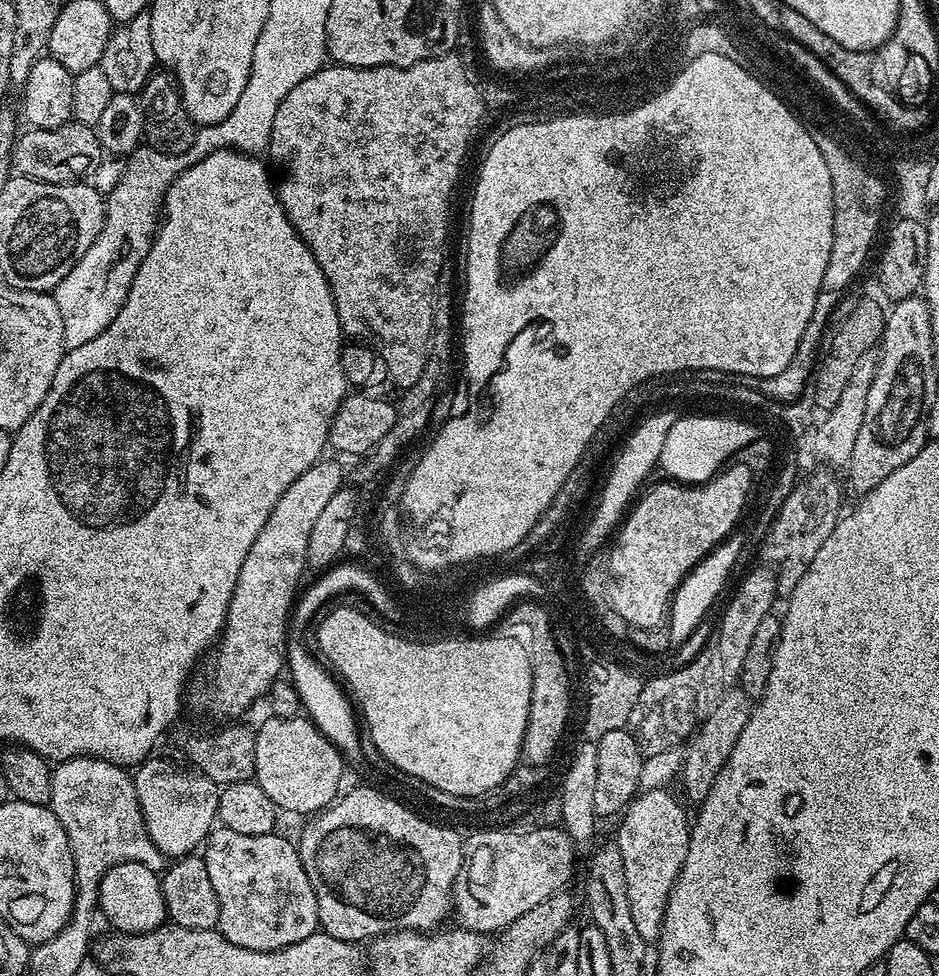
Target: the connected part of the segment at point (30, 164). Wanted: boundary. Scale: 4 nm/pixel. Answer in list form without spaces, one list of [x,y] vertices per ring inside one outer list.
[[[69,122],[58,126],[54,130],[42,130],[41,128],[29,127],[28,132],[19,133],[12,149],[12,166],[19,175],[27,176],[29,180],[41,180],[47,184],[66,184],[80,182],[91,177],[92,172],[99,166],[102,159],[100,139],[89,125]]]

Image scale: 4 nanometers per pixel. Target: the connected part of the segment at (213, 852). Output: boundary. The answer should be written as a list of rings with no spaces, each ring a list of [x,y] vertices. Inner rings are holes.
[[[216,826],[203,845],[206,874],[210,874],[214,894],[218,894],[218,931],[234,946],[273,952],[310,938],[320,928],[318,898],[314,898],[310,878],[302,866],[300,849],[280,835],[237,834]]]

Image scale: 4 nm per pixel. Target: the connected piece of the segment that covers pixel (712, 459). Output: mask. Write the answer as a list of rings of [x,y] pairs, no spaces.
[[[690,415],[681,416],[676,419],[674,426],[670,426],[670,434],[666,434],[666,442],[662,445],[659,467],[664,468],[665,477],[676,482],[685,484],[703,484],[704,481],[712,479],[720,471],[724,456],[734,455],[753,441],[752,428],[745,424],[729,423],[726,420],[693,420]]]

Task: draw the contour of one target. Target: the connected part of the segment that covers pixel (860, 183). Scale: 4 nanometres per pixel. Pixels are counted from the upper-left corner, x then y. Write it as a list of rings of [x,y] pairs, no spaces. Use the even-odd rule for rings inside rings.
[[[820,136],[822,158],[826,158],[826,166],[832,179],[832,197],[834,198],[834,246],[830,250],[830,262],[826,266],[826,274],[822,278],[822,289],[825,292],[840,294],[852,280],[852,275],[863,266],[872,252],[872,243],[881,235],[876,226],[880,216],[881,191],[880,184],[872,176],[865,175],[848,160],[837,144],[828,144],[824,136]]]

